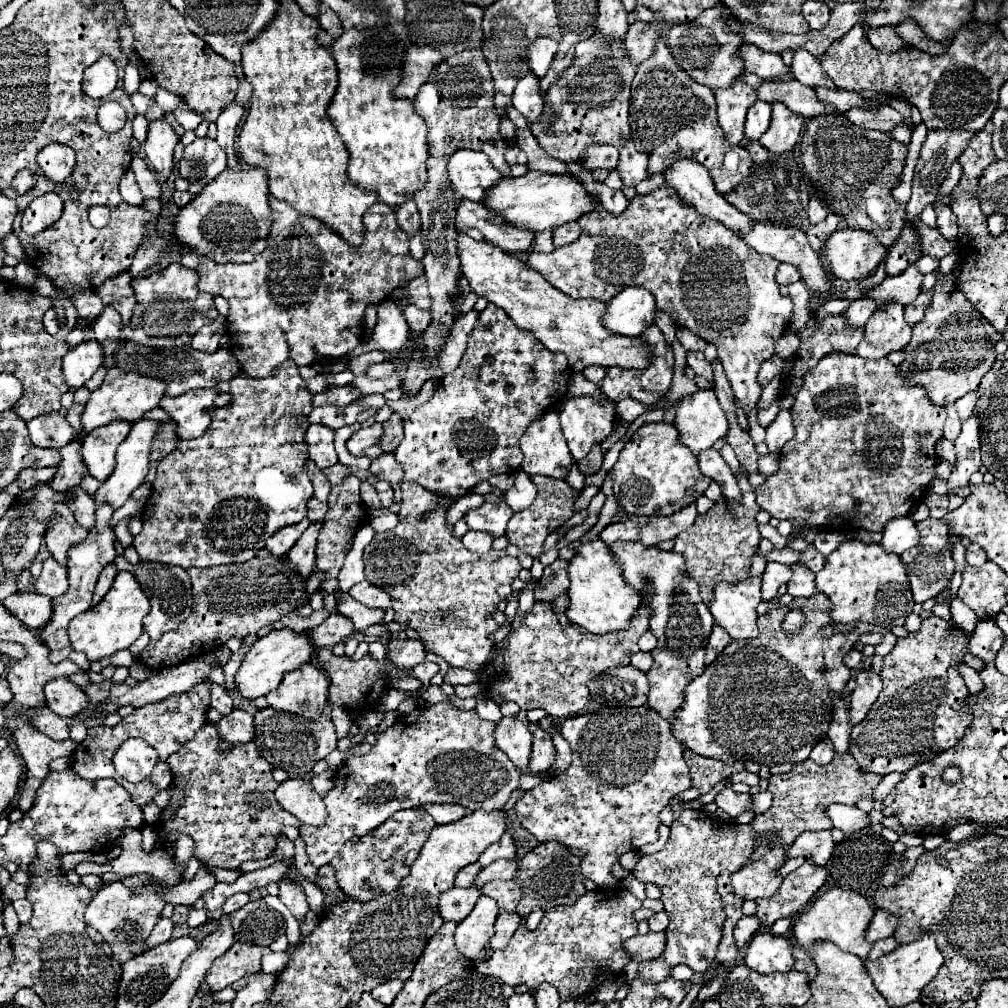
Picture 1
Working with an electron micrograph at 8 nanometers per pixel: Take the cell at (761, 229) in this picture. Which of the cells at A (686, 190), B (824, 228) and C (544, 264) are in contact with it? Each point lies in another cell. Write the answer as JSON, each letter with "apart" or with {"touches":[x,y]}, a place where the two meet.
{"A":{"touches":[745,231]},"B":{"touches":[810,245]},"C":{"touches":[754,249]}}

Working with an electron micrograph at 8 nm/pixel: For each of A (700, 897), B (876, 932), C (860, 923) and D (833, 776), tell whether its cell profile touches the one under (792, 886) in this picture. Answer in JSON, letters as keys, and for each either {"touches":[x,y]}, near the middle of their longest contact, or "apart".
{"A":"apart","B":"apart","C":{"touches":[804,908]},"D":{"touches":[773,893]}}

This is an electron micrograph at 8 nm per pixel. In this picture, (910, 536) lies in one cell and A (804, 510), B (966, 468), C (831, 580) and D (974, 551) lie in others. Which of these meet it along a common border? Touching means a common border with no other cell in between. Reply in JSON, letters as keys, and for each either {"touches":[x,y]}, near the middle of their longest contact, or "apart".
{"A":{"touches":[893,519]},"B":"apart","C":{"touches":[888,551]},"D":"apart"}

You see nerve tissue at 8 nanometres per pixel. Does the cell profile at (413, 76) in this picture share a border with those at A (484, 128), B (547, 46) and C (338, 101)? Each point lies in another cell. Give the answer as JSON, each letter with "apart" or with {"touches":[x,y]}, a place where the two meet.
{"A":{"touches":[429,78]},"B":"apart","C":{"touches":[400,79]}}

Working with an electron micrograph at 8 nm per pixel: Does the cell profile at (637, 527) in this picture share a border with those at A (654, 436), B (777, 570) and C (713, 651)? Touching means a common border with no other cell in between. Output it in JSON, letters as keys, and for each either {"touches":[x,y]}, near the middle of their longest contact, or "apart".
{"A":{"touches":[661,515]},"B":"apart","C":"apart"}

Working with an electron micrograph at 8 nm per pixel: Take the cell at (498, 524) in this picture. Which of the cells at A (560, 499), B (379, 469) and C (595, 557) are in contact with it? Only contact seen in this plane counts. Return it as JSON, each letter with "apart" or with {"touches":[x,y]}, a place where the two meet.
{"A":{"touches":[507,523]},"B":"apart","C":"apart"}

